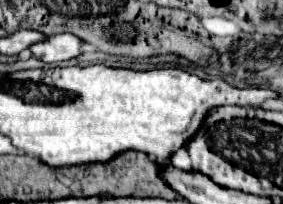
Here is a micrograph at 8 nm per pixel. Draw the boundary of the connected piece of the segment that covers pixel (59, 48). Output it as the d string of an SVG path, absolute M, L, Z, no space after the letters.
M56 34L48 36L44 42L32 44L28 50L32 52L34 58L42 62L66 62L80 54L80 46L82 46L80 38L72 34Z

